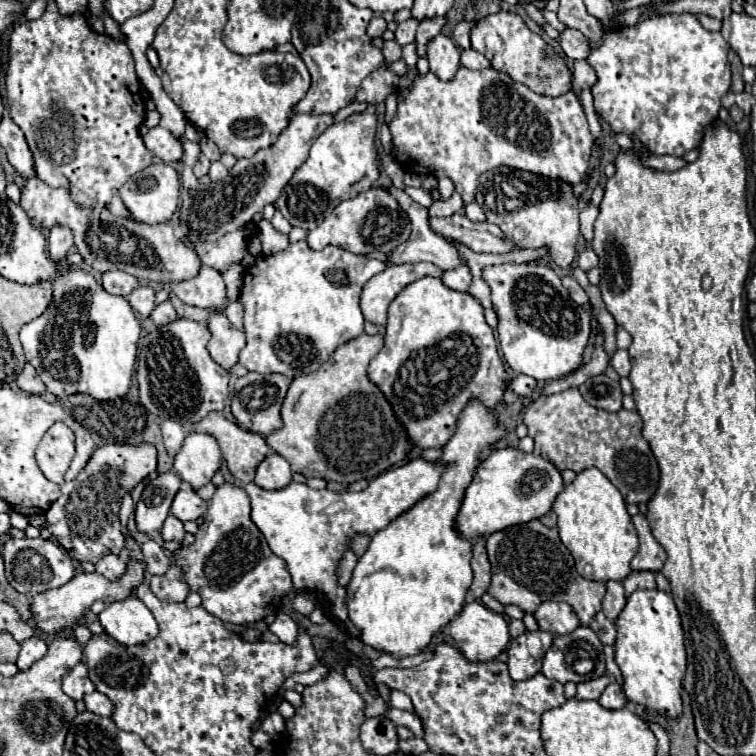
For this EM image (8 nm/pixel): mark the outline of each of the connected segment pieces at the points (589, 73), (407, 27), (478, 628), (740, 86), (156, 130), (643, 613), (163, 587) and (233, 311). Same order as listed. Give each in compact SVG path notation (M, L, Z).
M580 60L580 62L572 62L572 74L574 74L574 80L572 80L572 90L576 94L580 94L582 88L592 88L592 84L596 82L596 76L594 76L594 70L588 66L586 60Z
M410 18L402 24L398 24L398 30L394 32L394 40L396 44L400 46L406 46L406 44L412 44L414 42L414 34L416 34L416 28L418 28L418 20L416 18Z
M480 602L462 608L462 612L448 624L448 636L454 638L468 660L478 662L494 660L510 642L506 618Z
M734 50L728 52L728 60L732 64L732 92L740 94L744 92L744 82L742 82L742 62Z
M160 126L150 128L148 134L144 136L144 144L156 158L160 158L166 164L174 164L182 160L182 154L184 154L182 144L166 128L160 128Z
M636 590L620 616L616 618L616 664L624 678L624 694L628 700L652 708L664 716L682 714L682 678L686 672L686 650L680 614L674 598L664 590Z
M172 566L164 576L152 576L149 586L160 600L168 600L168 602L182 602L188 594L186 582L180 580L178 566Z
M238 300L230 302L230 304L226 306L224 314L226 314L226 318L228 318L232 324L236 324L238 328L242 328L242 306L240 306Z

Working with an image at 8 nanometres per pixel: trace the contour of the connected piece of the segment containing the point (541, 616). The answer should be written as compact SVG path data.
M542 602L534 618L538 620L540 630L546 630L554 636L570 634L580 626L576 612L566 602Z

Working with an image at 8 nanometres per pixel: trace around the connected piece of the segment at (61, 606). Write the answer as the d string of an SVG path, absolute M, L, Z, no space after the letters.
M140 560L140 562L128 562L126 566L126 574L118 580L108 580L104 578L102 574L76 574L68 584L56 588L56 590L46 590L38 596L34 596L32 600L32 612L34 612L34 626L44 630L46 634L54 634L74 622L78 622L84 612L92 606L92 602L96 600L102 600L104 604L112 604L112 602L122 602L126 600L128 596L132 596L132 592L140 586L140 582L144 582L144 574L146 574L146 562Z

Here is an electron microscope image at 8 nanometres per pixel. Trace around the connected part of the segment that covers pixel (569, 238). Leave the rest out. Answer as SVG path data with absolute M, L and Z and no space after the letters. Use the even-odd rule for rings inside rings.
M506 166L494 168L490 170L490 174L486 174L486 184L482 180L482 184L478 186L476 192L476 202L480 204L480 208L486 214L486 220L500 226L500 230L516 242L518 248L540 248L540 246L548 246L550 248L550 256L552 260L566 268L570 266L570 262L576 256L576 240L580 234L580 222L578 222L578 200L572 196L572 188L564 182L554 182L542 176L534 176L530 172L522 172L522 170L512 170ZM486 196L494 198L496 206L504 208L504 202L508 198L512 200L520 200L522 208L516 208L514 212L494 212L490 206L486 206L484 198Z

